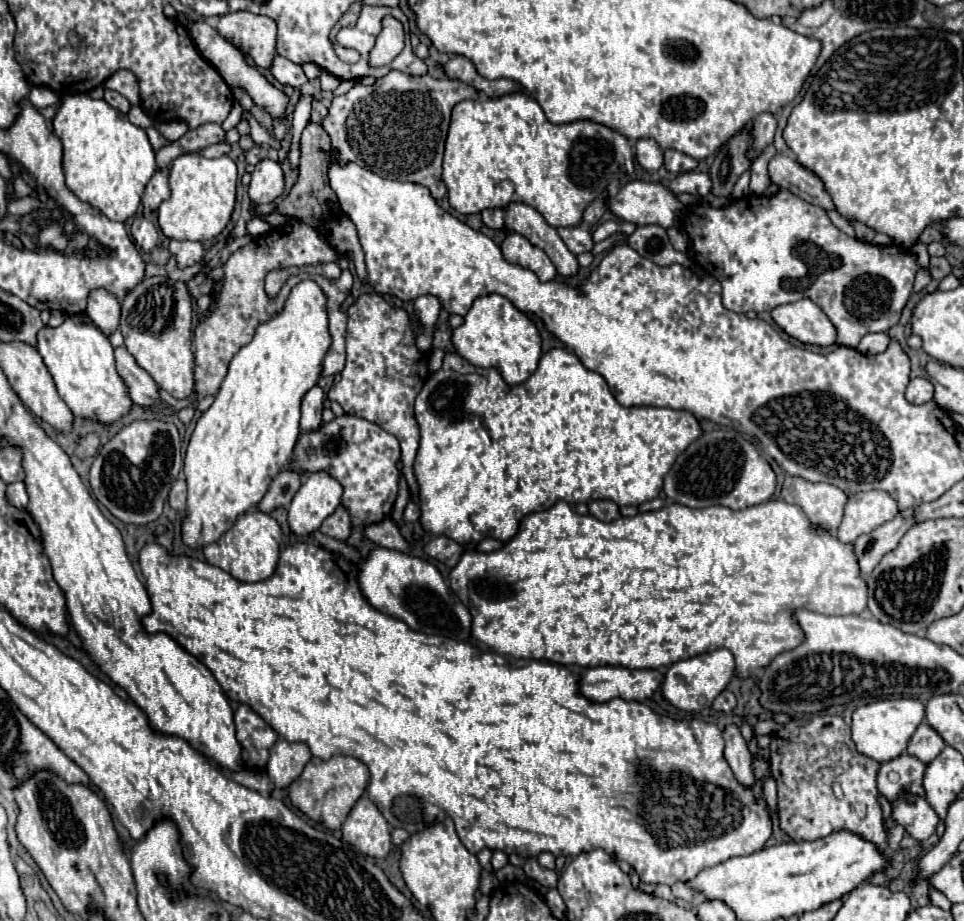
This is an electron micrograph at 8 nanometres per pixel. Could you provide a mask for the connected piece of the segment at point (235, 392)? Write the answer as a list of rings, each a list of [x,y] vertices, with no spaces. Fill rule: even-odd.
[[[304,280],[296,284],[284,302],[282,312],[256,328],[250,344],[246,344],[230,362],[228,374],[216,394],[214,404],[202,412],[186,450],[186,482],[188,482],[188,516],[182,524],[182,540],[190,548],[202,548],[216,542],[240,514],[256,506],[266,494],[270,480],[290,464],[294,446],[300,436],[300,402],[310,388],[322,378],[322,360],[330,350],[326,294],[322,288]]]

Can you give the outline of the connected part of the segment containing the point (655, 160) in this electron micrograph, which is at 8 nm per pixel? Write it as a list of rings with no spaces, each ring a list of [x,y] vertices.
[[[652,138],[638,140],[638,144],[636,144],[636,160],[640,162],[640,166],[644,170],[656,172],[664,162],[664,154],[662,154],[662,148],[658,146],[656,140],[652,140]]]

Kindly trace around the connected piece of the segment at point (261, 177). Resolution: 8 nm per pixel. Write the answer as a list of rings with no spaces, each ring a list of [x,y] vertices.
[[[262,160],[256,164],[252,172],[252,182],[248,186],[248,194],[254,204],[266,204],[276,200],[284,190],[284,172],[278,162]]]

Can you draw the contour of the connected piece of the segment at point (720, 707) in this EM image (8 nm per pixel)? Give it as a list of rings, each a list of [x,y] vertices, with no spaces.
[[[724,690],[724,692],[714,700],[714,704],[712,704],[712,708],[714,708],[716,712],[726,712],[726,714],[732,712],[734,706],[736,706],[736,698],[734,698],[734,694],[728,692],[728,690]]]

